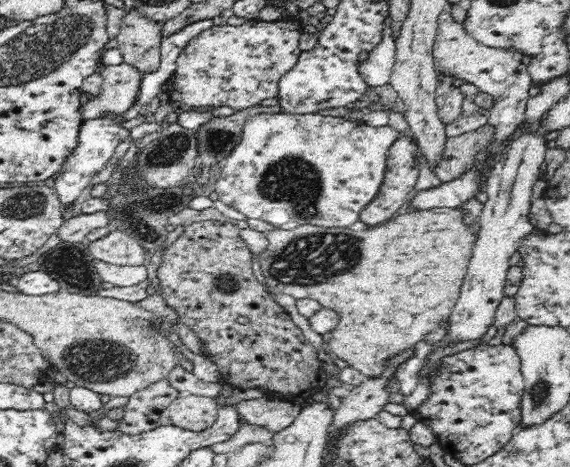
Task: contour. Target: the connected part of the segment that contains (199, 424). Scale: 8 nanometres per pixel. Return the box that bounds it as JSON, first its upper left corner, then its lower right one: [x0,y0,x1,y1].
[167,395,220,433]

